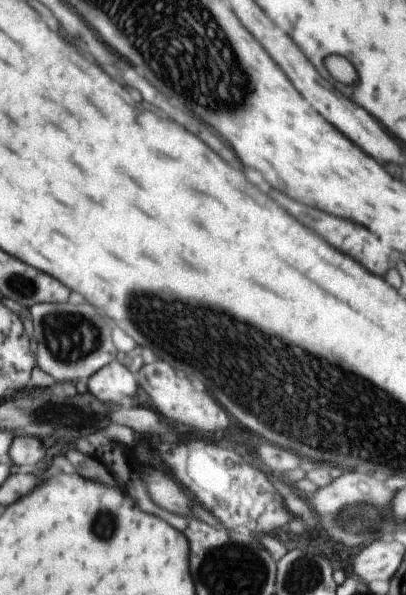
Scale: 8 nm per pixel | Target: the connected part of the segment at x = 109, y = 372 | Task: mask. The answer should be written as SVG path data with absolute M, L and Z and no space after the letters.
M116 360L89 376L86 388L97 400L111 404L126 404L131 396L140 395L135 375Z

